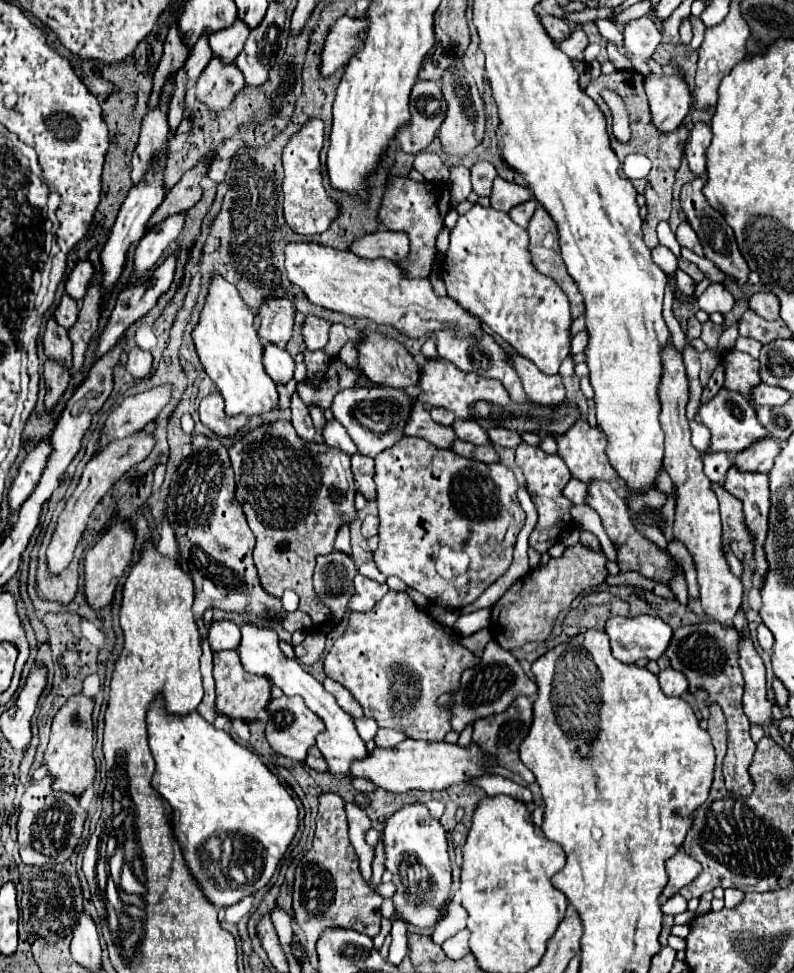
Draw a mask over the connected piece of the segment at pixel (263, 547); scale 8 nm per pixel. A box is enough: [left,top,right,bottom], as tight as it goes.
[229,420,357,628]

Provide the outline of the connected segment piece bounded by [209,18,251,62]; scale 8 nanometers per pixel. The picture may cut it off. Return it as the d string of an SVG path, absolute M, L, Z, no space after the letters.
M237 18L233 22L233 26L213 32L209 36L209 44L211 44L215 54L221 54L221 58L225 58L225 62L233 62L237 58L237 54L241 52L241 46L245 44L249 30L251 28L243 20Z

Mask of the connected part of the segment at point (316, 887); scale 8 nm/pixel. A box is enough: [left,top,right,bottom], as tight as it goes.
[293,794,383,954]

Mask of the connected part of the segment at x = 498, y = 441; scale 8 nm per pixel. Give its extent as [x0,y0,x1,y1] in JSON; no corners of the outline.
[487,428,521,448]

